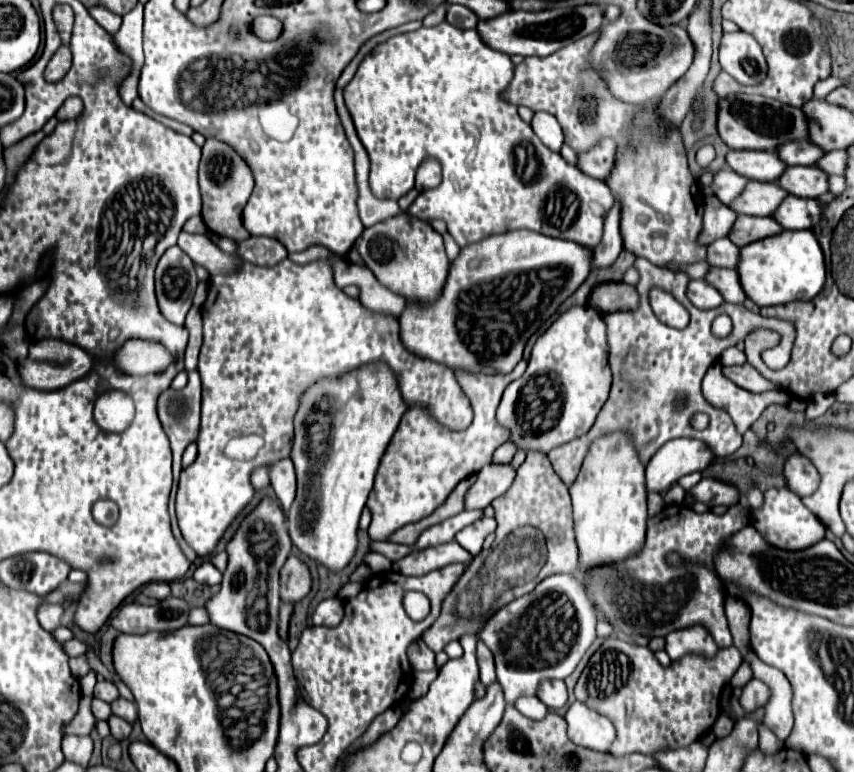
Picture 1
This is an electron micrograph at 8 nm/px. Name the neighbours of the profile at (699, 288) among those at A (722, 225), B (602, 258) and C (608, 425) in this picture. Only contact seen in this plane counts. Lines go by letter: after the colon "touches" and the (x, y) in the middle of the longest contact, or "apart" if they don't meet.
A: apart
B: apart
C: touches (696, 306)

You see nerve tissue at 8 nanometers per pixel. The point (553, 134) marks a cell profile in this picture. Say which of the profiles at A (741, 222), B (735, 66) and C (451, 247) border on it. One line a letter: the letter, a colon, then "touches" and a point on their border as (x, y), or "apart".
A: apart
B: apart
C: apart

